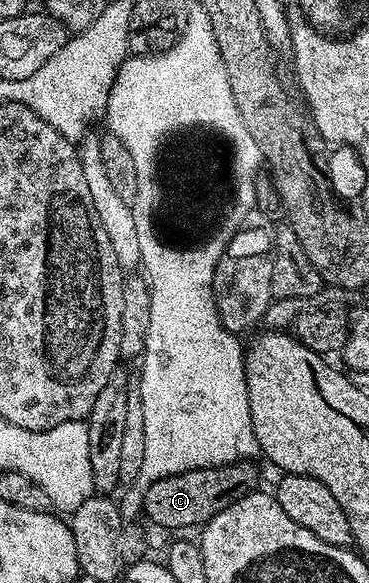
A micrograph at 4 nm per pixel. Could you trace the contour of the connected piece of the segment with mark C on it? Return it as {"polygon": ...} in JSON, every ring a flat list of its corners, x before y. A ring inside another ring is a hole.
{"polygon":[[254,460,234,461,231,465,194,469,150,482,143,493,143,501,141,497,141,513,147,516,148,522,160,524,172,531,191,529,194,525,202,527,214,513,225,511,225,507,237,503,237,499,260,488,259,469,255,464]]}

